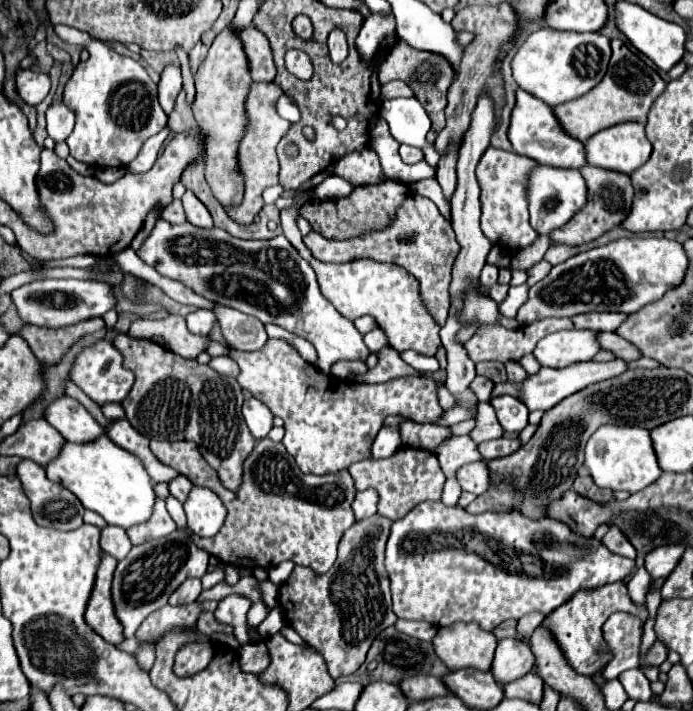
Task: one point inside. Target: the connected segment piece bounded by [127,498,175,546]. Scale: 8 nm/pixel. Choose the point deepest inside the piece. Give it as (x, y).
(160, 524)

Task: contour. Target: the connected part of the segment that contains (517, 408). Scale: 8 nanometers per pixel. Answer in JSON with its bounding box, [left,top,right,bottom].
[491,396,529,432]

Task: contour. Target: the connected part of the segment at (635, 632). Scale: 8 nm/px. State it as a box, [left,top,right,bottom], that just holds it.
[603,612,643,680]

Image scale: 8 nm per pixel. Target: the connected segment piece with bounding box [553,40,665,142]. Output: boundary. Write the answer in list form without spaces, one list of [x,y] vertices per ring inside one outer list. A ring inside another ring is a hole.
[[[611,40],[611,48],[613,48],[613,56],[611,56],[605,78],[595,88],[591,88],[589,94],[581,96],[579,100],[571,100],[567,104],[553,108],[553,114],[559,120],[561,128],[569,136],[573,136],[581,142],[585,142],[599,130],[605,130],[605,128],[621,124],[621,122],[629,122],[629,120],[645,122],[653,100],[665,90],[665,82],[657,74],[657,70],[647,66],[621,40]]]

